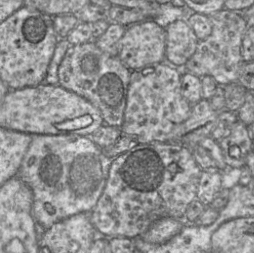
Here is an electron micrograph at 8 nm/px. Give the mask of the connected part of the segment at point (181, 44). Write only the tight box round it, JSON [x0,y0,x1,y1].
[165,20,198,67]

